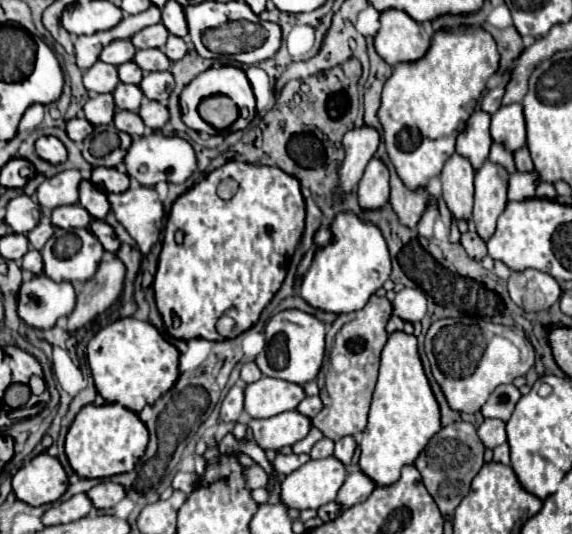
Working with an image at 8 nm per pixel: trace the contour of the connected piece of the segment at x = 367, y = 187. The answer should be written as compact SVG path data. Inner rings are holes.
M373 157L363 173L363 179L357 187L357 199L361 209L381 209L389 201L389 171L387 167Z

